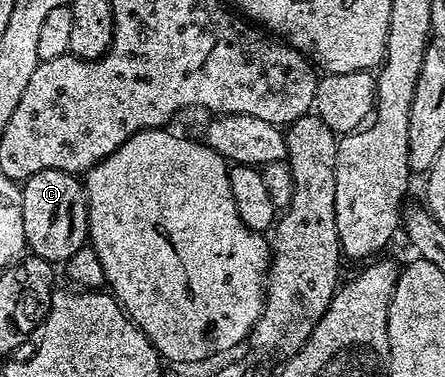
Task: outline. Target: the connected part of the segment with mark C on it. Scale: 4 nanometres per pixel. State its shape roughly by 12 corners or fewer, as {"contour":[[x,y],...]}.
{"contour":[[76,174],[21,186],[28,253],[63,264],[89,237]]}

